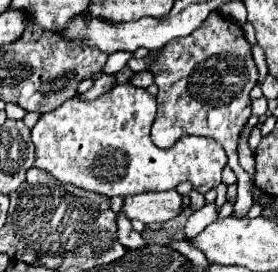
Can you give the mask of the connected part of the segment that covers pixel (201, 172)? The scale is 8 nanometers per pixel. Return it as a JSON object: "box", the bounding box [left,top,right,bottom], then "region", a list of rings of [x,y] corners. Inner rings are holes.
{"box":[31,83,227,197],"region":[[[117,83],[107,95],[95,101],[83,101],[81,97],[69,99],[61,107],[41,115],[31,129],[35,167],[51,173],[61,183],[73,183],[79,189],[107,197],[169,191],[181,181],[191,181],[199,193],[217,187],[227,163],[221,143],[209,137],[187,135],[171,149],[159,149],[151,141],[155,111],[157,99],[147,89],[131,83]]]}

